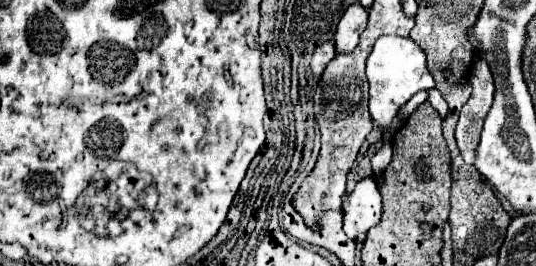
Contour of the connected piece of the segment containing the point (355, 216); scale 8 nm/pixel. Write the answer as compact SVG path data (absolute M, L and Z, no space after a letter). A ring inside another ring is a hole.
M362 177L356 187L346 195L344 203L344 231L348 237L366 233L382 215L380 191L374 177Z

